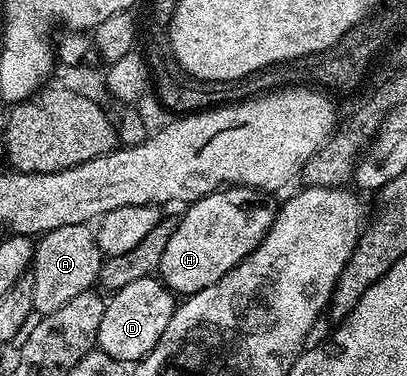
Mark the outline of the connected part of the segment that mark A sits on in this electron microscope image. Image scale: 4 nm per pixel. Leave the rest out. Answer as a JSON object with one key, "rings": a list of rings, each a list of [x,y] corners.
{"rings":[[[85,223],[60,225],[37,240],[32,264],[32,301],[39,316],[52,313],[63,305],[68,305],[72,297],[91,290],[98,282],[104,256],[98,248],[94,227]]]}

